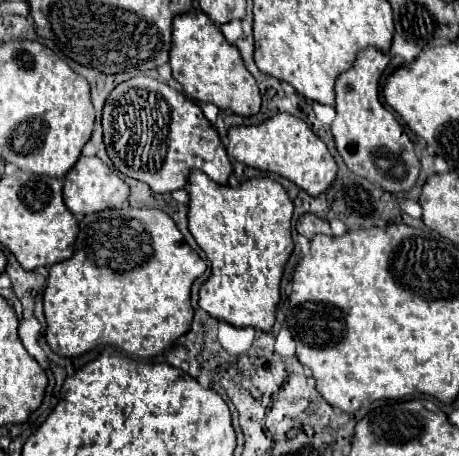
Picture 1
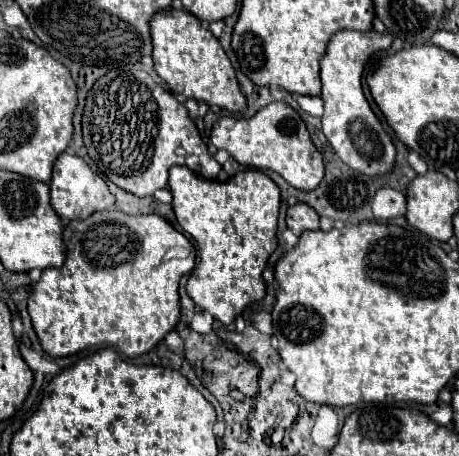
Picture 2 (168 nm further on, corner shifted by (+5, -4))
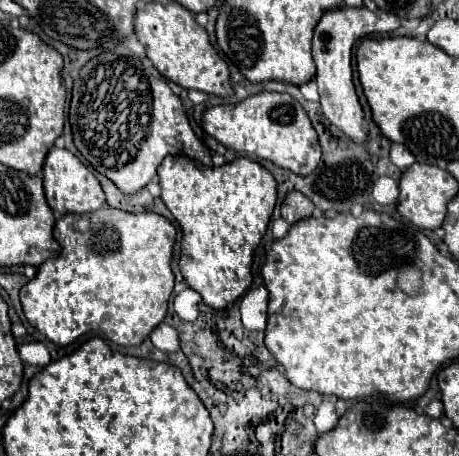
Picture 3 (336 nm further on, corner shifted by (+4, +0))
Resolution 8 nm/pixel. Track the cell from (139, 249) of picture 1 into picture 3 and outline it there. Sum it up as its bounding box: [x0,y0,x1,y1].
[20,208,176,346]

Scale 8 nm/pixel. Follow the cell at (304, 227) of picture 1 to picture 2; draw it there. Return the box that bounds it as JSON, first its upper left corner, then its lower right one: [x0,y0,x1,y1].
[287,204,319,236]

